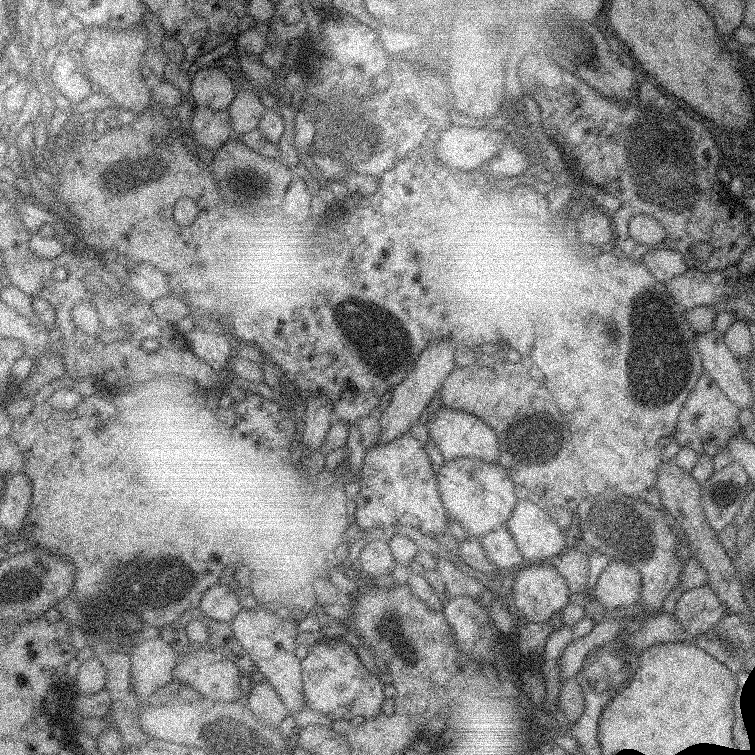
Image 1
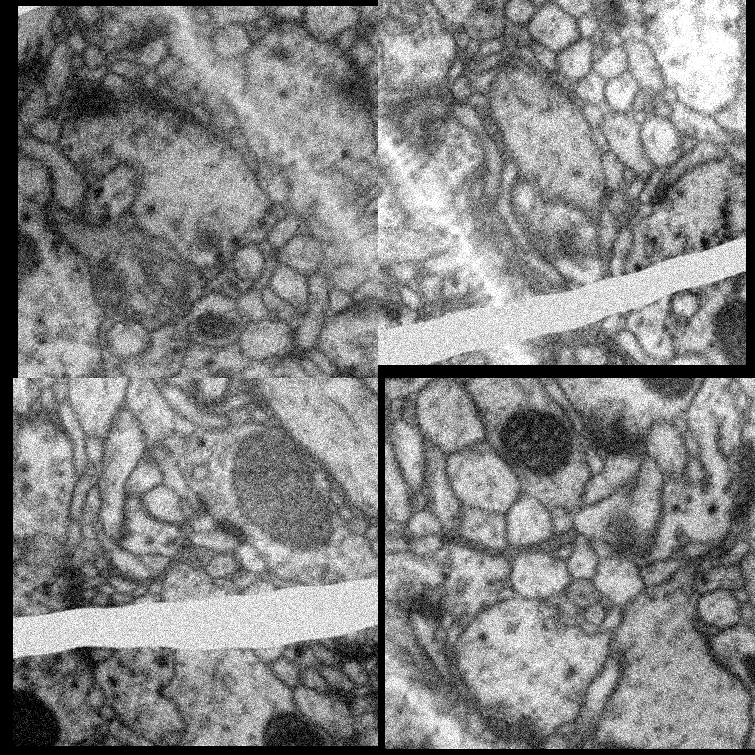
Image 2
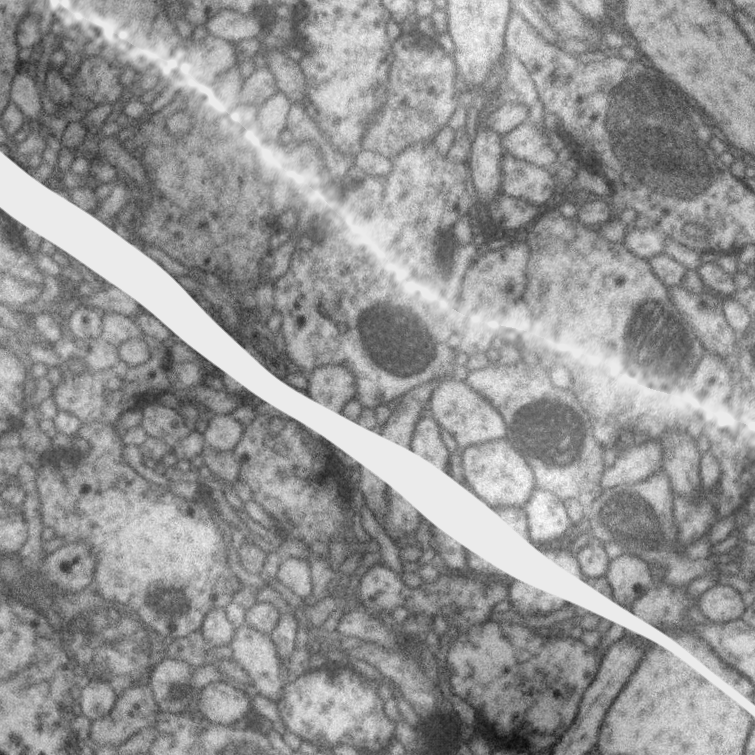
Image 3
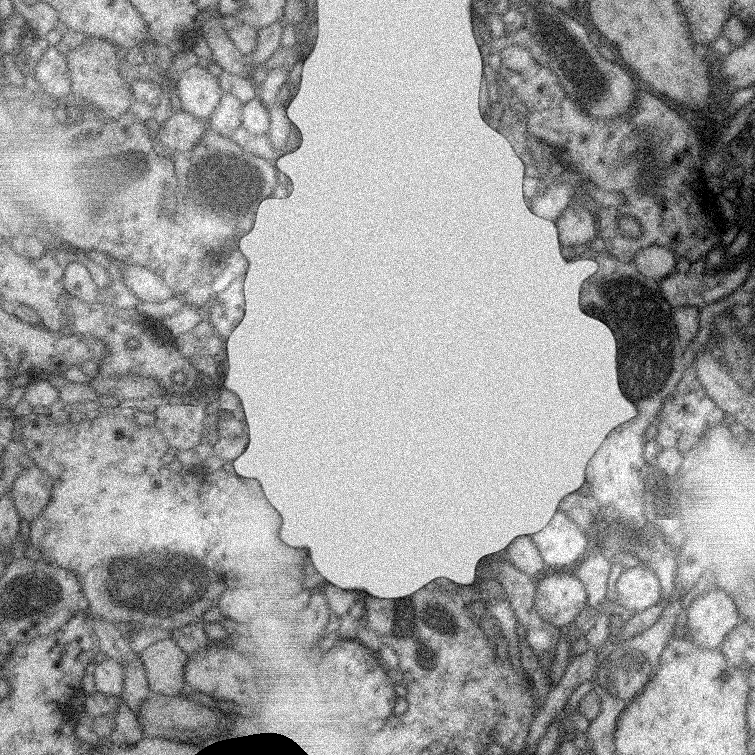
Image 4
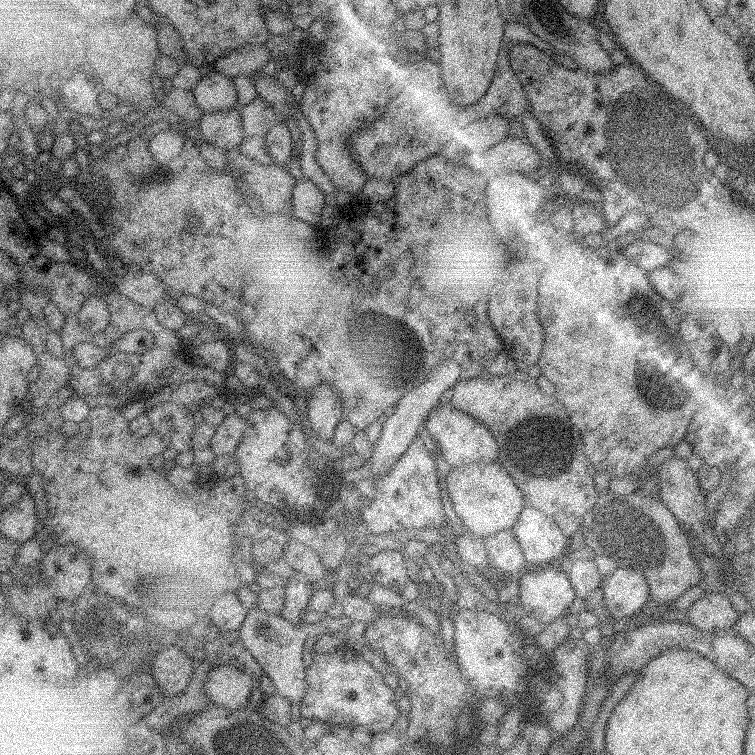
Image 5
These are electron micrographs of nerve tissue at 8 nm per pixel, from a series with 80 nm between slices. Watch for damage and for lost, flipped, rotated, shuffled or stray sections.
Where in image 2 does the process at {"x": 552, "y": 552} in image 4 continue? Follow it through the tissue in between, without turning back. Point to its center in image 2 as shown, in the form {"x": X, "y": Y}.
{"x": 529, "y": 521}

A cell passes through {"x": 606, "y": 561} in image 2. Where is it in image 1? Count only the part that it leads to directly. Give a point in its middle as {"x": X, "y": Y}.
{"x": 618, "y": 587}

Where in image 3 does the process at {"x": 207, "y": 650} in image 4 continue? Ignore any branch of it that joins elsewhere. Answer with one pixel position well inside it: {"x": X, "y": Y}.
{"x": 224, "y": 705}

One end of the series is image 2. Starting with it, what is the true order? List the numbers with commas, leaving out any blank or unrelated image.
2, 3, 5, 1, 4

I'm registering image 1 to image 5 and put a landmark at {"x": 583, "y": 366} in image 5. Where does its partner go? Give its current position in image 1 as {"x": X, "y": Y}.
{"x": 575, "y": 358}

